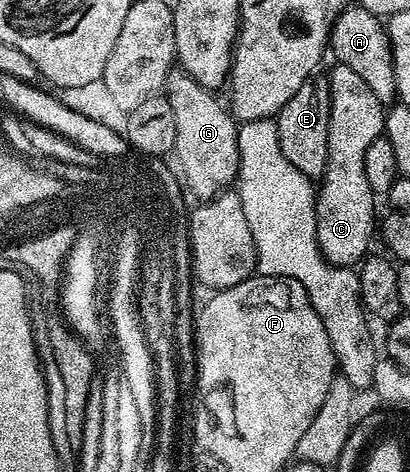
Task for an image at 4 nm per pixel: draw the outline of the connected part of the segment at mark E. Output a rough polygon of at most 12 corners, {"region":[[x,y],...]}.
{"region":[[312,76],[274,118],[297,171],[327,166],[331,88]]}

